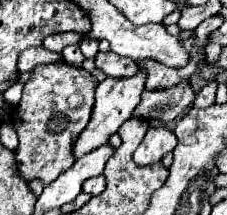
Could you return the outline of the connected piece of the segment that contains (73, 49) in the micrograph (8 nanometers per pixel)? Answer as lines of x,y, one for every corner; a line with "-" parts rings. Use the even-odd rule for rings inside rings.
77,44
67,46
67,48
65,48
61,54
63,54
63,58
65,58
65,60
67,60
71,66
77,66
77,68
81,68
81,64
83,64
83,60
85,60

